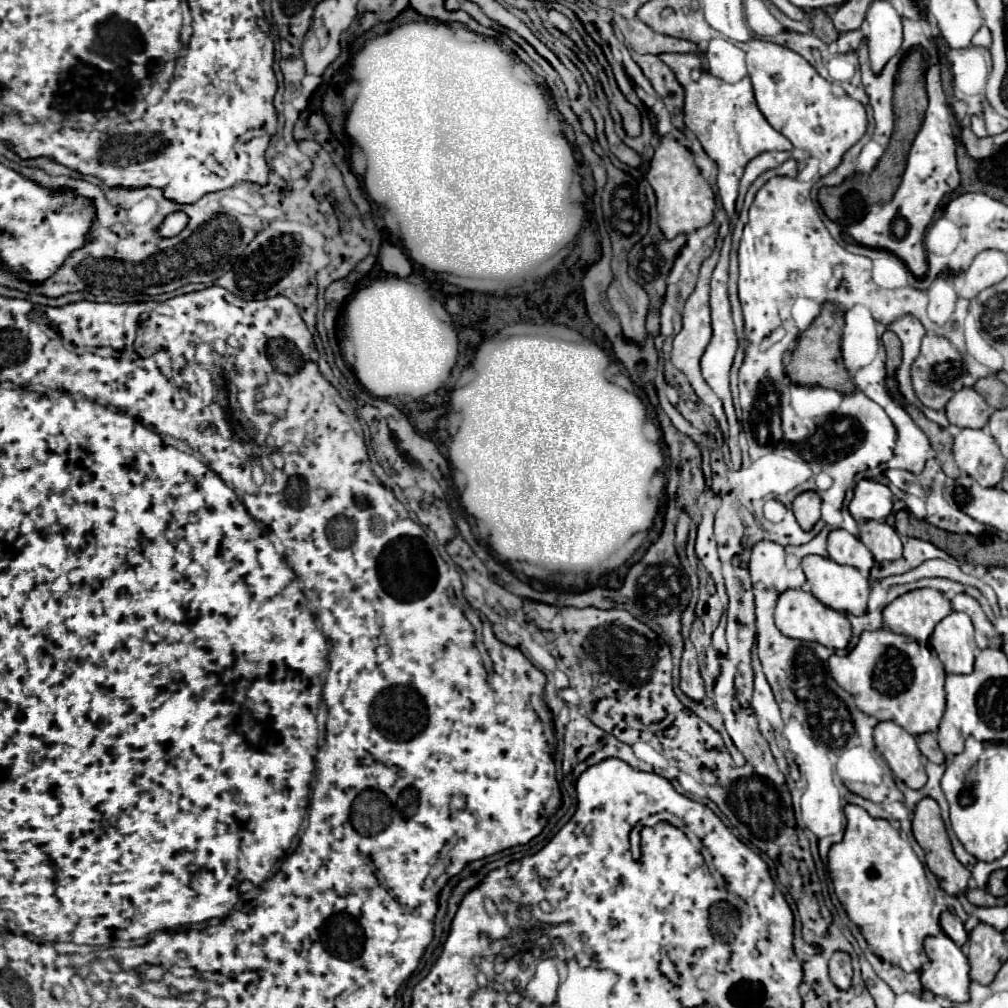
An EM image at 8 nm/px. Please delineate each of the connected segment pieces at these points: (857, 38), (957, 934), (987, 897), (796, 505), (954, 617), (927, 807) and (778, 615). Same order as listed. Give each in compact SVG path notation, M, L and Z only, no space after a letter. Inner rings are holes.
M855 29L853 33L839 33L837 39L837 49L839 53L849 53L849 51L857 51L859 45L863 43L863 33L859 29Z
M943 913L941 915L941 927L943 927L943 931L959 945L959 947L963 947L969 938L969 933L965 931L965 927L963 927L963 923L961 923L961 919L959 917L953 917L951 913Z
M969 889L967 899L973 905L981 905L981 907L995 907L997 905L997 897L993 897L987 889Z
M815 491L801 493L793 501L793 513L795 513L795 519L801 525L801 529L805 529L805 531L813 529L813 525L821 519L821 499L819 499L819 495Z
M953 611L941 619L929 639L930 646L937 651L947 673L971 673L973 659L979 653L973 623L965 613Z
M925 797L917 803L915 811L913 811L913 835L917 839L917 843L921 845L921 849L925 851L925 863L929 867L929 871L939 879L939 885L945 893L949 895L959 895L967 889L967 883L969 883L969 869L963 867L957 857L953 855L953 849L951 849L951 843L949 843L949 837L947 837L947 831L945 831L945 825L943 825L943 819L941 819L941 811L939 811L939 805L937 801L933 801L931 797Z
M789 589L781 593L775 607L775 625L785 637L793 637L799 641L815 641L831 649L845 649L851 639L851 623L847 615L823 605L803 589Z

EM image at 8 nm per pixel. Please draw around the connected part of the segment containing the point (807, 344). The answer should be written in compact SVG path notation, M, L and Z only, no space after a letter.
M825 303L821 309L821 315L809 325L809 329L805 329L797 341L797 347L793 351L791 363L787 365L787 375L791 379L791 383L795 385L819 385L819 387L831 387L833 385L841 385L841 381L845 381L845 373L847 369L843 367L841 361L841 309L835 303Z

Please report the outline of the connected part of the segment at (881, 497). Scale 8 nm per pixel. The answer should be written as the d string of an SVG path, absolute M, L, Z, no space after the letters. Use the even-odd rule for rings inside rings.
M861 479L855 487L855 497L849 503L849 511L855 521L885 521L893 509L893 493L887 485Z

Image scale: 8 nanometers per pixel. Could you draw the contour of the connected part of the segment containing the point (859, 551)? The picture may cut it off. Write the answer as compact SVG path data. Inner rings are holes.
M837 529L829 533L827 551L829 551L829 559L833 559L835 563L851 565L865 575L869 573L869 569L875 563L869 549L857 537L847 533L845 529Z

